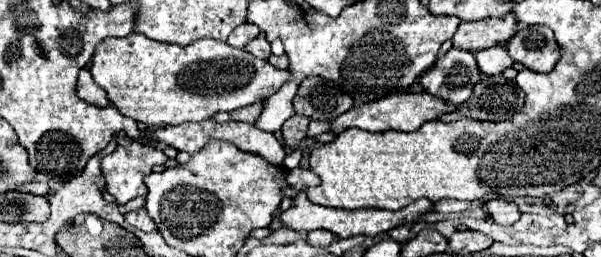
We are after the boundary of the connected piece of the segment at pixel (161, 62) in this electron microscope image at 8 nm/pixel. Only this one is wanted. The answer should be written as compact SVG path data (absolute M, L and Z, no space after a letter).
M130 33L120 39L104 39L96 47L90 73L96 85L106 91L112 107L116 107L122 115L146 125L178 125L184 121L212 119L220 111L234 111L256 101L264 101L274 95L284 81L288 81L288 71L276 69L268 61L254 59L248 51L230 47L228 43L198 39L196 43L180 47L174 43L152 41L142 33Z

